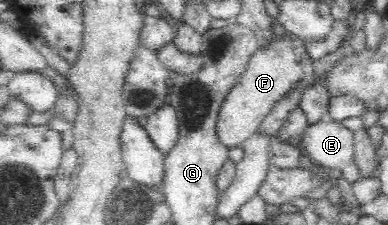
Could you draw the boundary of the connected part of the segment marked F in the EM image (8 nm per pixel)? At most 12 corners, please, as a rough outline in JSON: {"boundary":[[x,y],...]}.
{"boundary":[[269,36],[226,94],[219,138],[237,147],[313,80],[307,40]]}

